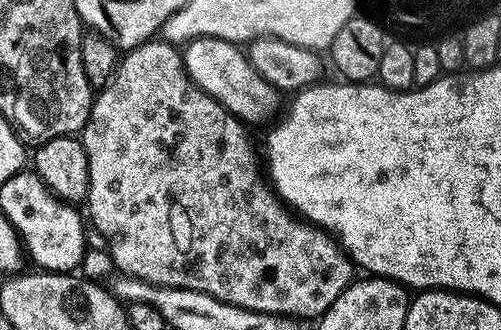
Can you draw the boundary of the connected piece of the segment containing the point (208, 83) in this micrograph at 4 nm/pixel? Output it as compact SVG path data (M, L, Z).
M204 36L185 44L182 54L189 77L241 122L253 125L268 118L271 120L277 114L281 92L250 65L247 54L237 44Z

